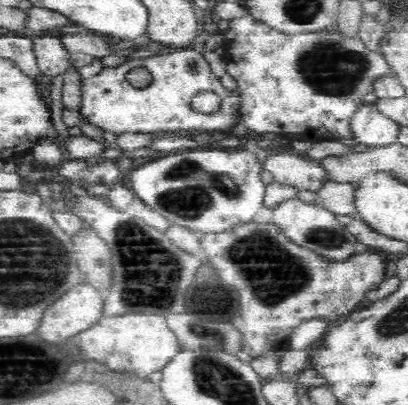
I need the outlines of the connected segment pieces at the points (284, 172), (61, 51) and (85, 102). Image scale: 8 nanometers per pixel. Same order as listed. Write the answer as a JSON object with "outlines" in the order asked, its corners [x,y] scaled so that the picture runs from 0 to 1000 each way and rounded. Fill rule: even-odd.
{"outlines":[[[[667,375],[640,415],[667,447],[711,457],[738,469],[779,469],[794,452],[797,430],[770,398],[721,378]]],[[[108,86],[78,96],[96,178],[132,190],[154,185],[176,163],[174,131],[159,116],[150,91]]],[[[434,119],[434,126],[409,136],[373,136],[350,146],[319,146],[284,165],[255,165],[240,183],[218,193],[199,195],[196,264],[194,277],[201,291],[216,296],[248,321],[265,321],[279,333],[314,328],[373,328],[382,321],[392,326],[436,326],[436,321],[498,319],[498,321],[583,321],[586,311],[571,291],[571,277],[583,272],[581,227],[556,225],[539,202],[539,193],[527,190],[512,160],[500,146],[500,136],[471,121]],[[324,168],[358,168],[373,183],[373,200],[365,212],[333,217],[309,198],[309,183]],[[485,227],[525,227],[539,242],[539,267],[529,277],[512,281],[485,279],[466,262],[468,242]]]]}

